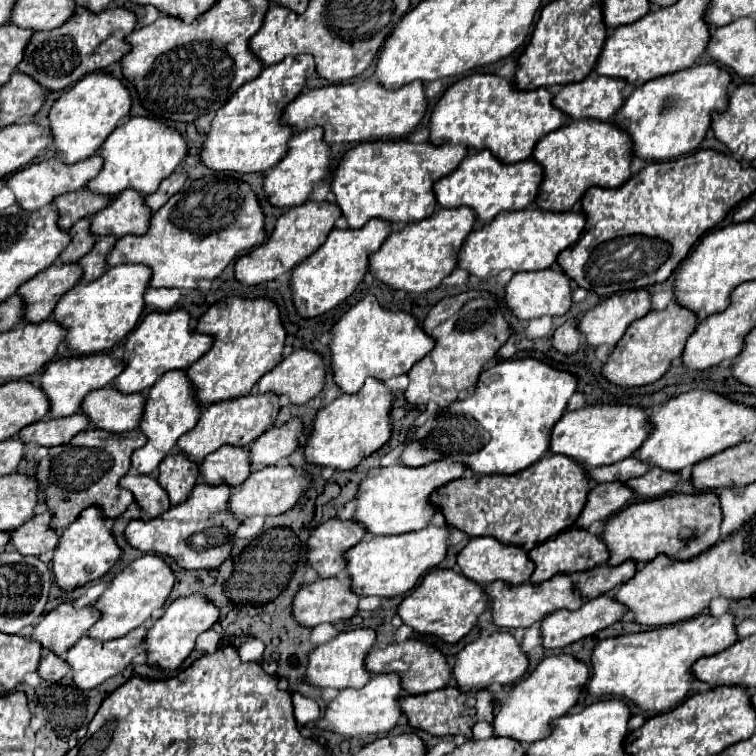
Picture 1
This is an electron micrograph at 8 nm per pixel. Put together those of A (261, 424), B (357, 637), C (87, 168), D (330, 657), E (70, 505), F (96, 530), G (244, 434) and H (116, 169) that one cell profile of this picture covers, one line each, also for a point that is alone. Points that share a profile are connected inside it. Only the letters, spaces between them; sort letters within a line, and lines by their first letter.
A G
B D
C
E
F
H

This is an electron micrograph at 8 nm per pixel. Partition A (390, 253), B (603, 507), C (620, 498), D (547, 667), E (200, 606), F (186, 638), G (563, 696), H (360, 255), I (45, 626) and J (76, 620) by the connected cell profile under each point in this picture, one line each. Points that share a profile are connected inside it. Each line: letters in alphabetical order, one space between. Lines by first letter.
A
B C
D G
E F
H
I J

